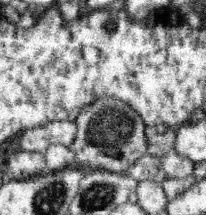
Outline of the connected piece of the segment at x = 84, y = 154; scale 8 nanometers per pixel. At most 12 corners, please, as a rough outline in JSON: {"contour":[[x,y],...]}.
{"contour":[[121,98],[80,110],[82,168],[122,174],[147,154],[146,123]]}

